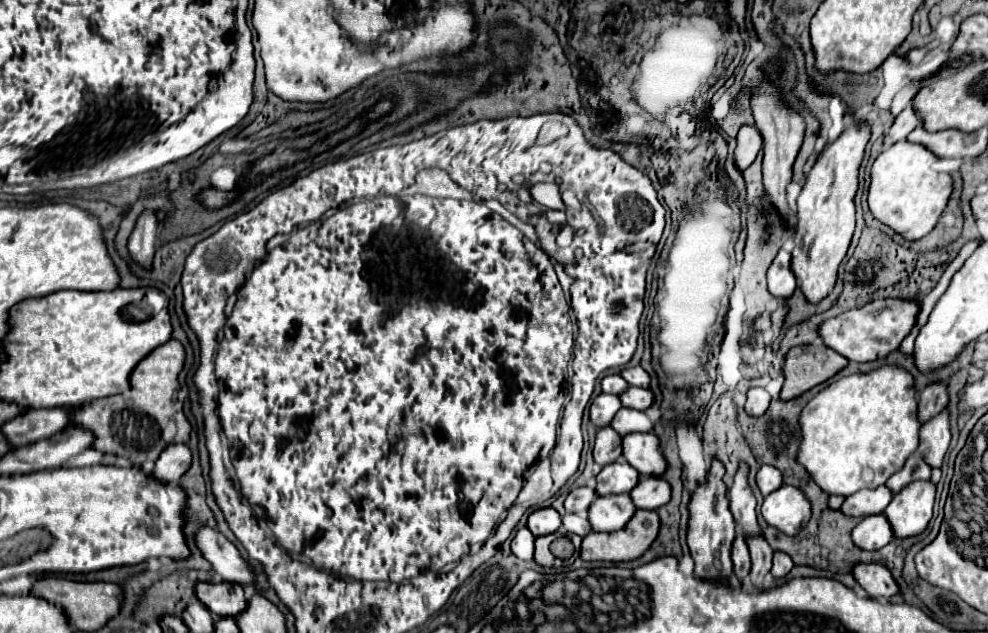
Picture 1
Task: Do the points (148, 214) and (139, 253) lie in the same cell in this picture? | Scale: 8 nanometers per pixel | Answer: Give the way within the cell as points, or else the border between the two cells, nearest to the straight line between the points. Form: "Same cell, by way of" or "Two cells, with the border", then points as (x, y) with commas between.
Same cell, by way of (144, 253)

